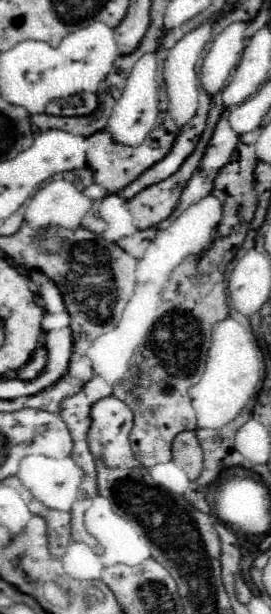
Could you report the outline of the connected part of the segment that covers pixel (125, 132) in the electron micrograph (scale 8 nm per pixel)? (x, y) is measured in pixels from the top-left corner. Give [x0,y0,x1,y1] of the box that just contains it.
[109,52,159,146]

